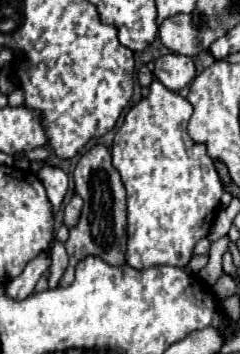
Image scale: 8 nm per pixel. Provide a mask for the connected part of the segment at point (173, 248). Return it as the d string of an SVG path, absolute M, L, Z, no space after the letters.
M153 77L149 89L149 95L133 105L125 115L111 147L113 167L121 173L123 185L127 189L127 263L133 269L149 269L155 265L185 267L193 255L195 243L209 235L211 225L221 209L223 183L213 165L213 159L207 153L207 145L195 143L187 133L193 105L179 93L161 85L157 77Z

